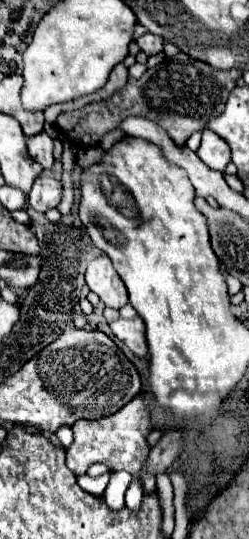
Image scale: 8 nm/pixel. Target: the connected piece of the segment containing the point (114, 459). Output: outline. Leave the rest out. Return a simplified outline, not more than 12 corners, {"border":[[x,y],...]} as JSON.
{"border":[[142,394],[106,418],[76,420],[66,464],[76,476],[96,462],[140,476],[150,452]]}

